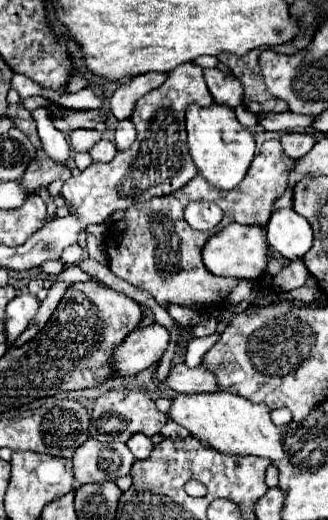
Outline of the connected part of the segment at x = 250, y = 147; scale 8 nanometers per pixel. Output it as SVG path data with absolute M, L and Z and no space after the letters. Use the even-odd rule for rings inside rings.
M213 102L211 106L191 104L189 110L185 112L185 122L187 122L187 144L197 170L207 178L209 184L221 190L235 188L245 178L249 164L255 156L253 134L239 124L233 108L217 102Z

